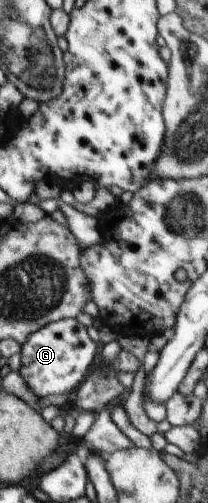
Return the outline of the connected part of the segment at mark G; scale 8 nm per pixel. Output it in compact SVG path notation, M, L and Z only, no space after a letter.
M62 319L37 330L21 345L21 368L18 372L27 389L38 399L48 395L69 394L89 376L95 356L97 343L88 336L87 328L76 319Z

